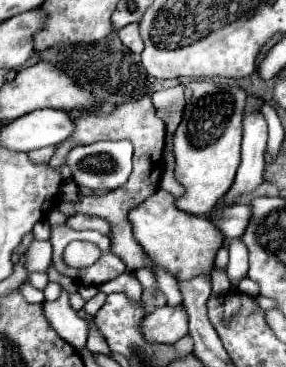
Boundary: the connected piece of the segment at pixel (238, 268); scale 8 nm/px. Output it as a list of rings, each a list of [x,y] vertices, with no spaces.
[[[229,240],[229,264],[227,264],[227,278],[231,284],[237,284],[247,276],[247,248],[241,240]]]

